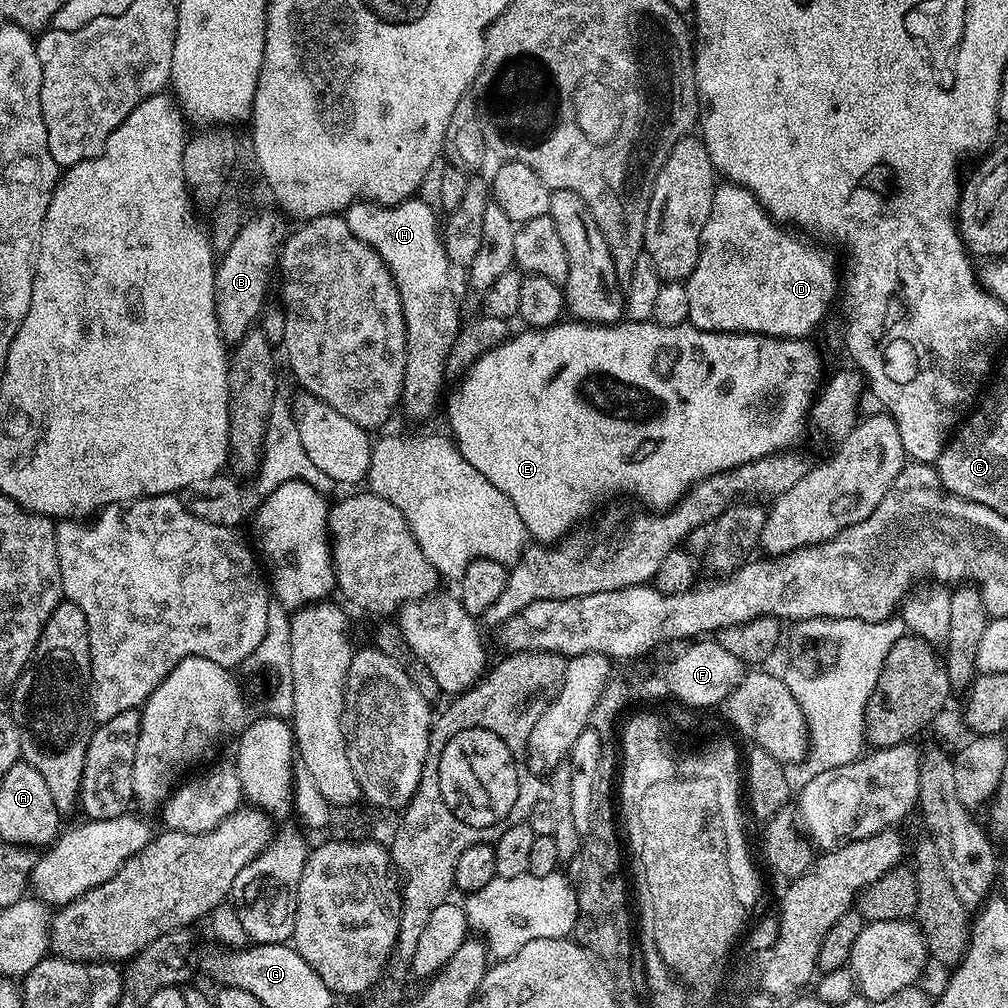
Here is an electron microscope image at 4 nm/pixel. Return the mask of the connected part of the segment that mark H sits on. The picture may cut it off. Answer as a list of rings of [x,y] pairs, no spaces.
[[[413,198],[401,204],[357,200],[343,213],[348,229],[378,253],[398,286],[402,314],[406,318],[406,374],[402,408],[416,420],[426,419],[440,400],[440,387],[446,384],[444,363],[462,323],[460,308],[452,293],[454,272],[446,258],[438,220],[436,224],[436,212],[433,205]]]

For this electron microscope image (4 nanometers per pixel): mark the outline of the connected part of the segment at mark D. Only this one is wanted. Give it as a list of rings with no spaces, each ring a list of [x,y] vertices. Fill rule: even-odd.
[[[721,183],[712,193],[710,218],[706,218],[706,222],[702,226],[702,234],[700,235],[698,262],[686,281],[686,298],[688,299],[687,323],[692,324],[703,332],[753,332],[759,336],[777,336],[783,340],[799,340],[811,337],[813,335],[811,332],[819,326],[820,319],[827,314],[828,307],[832,304],[832,299],[835,296],[837,299],[838,296],[838,268],[836,272],[836,264],[832,261],[831,254],[826,249],[819,248],[819,246],[824,247],[817,243],[815,239],[809,238],[804,234],[797,234],[791,227],[773,220],[750,190],[746,190],[740,184]]]

